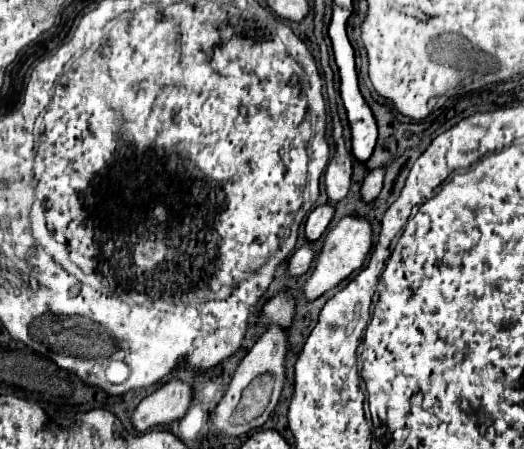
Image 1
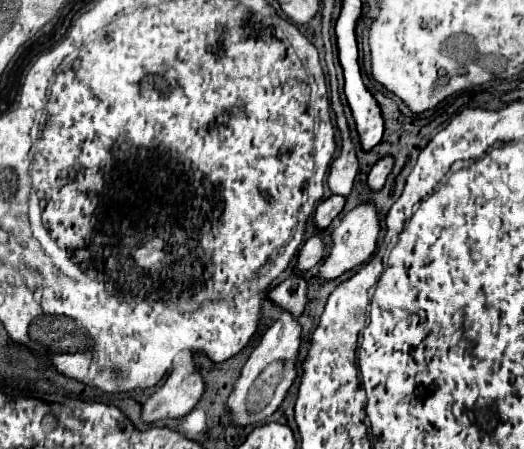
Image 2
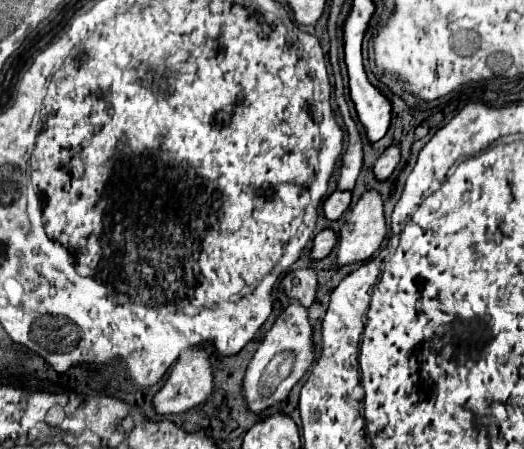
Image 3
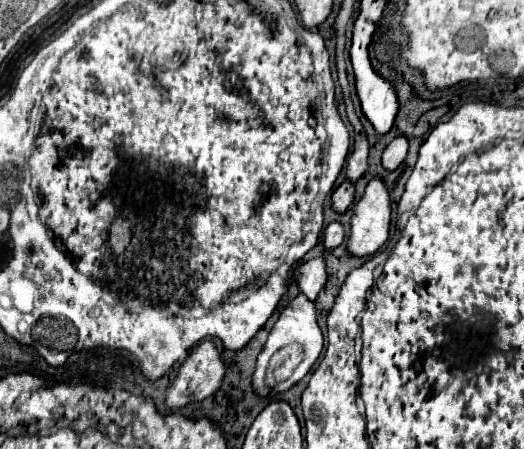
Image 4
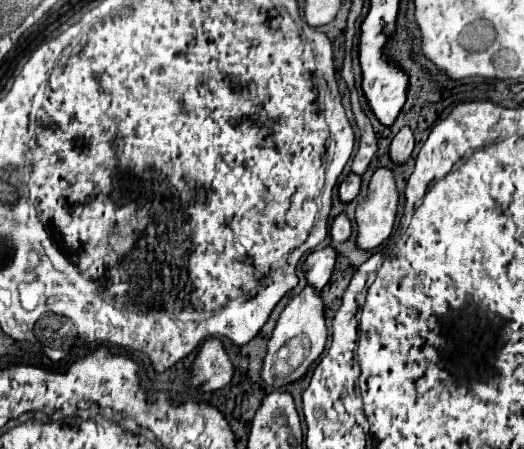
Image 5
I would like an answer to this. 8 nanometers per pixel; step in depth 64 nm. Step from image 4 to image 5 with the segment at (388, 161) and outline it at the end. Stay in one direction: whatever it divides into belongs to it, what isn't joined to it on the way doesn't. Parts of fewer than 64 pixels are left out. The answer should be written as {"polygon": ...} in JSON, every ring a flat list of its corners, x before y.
{"polygon":[[404,126,404,128,394,136,394,140,392,140,392,144,390,144,388,156,390,156,392,164,396,164,396,166,398,166,398,164,404,164,404,162,410,158,412,148,414,148,414,134,412,134,412,130,410,130,408,126]]}

